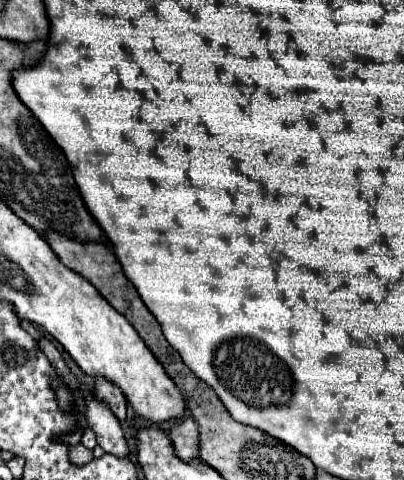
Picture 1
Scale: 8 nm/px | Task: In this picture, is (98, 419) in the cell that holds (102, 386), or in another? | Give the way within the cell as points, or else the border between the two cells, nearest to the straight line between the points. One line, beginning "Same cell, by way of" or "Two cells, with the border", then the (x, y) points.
Two cells, with the border (93, 393), (102, 403), (105, 403), (111, 409), (111, 412), (113, 412), (113, 414), (119, 419), (119, 422), (124, 425)

